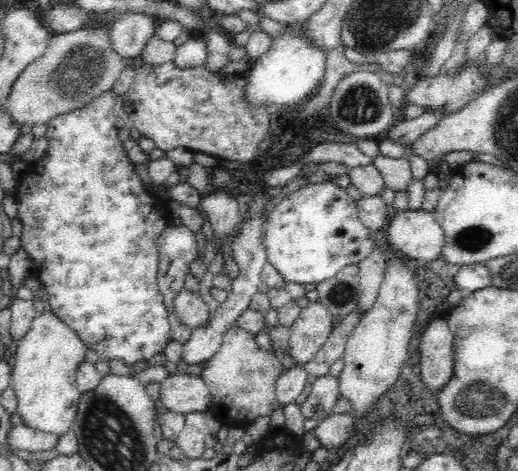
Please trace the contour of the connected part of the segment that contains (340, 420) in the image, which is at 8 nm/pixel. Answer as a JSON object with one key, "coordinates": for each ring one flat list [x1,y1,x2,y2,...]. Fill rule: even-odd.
{"coordinates":[[332,413,318,422,312,433,319,440,321,446,331,449,347,444,355,434,355,420,352,413]]}

